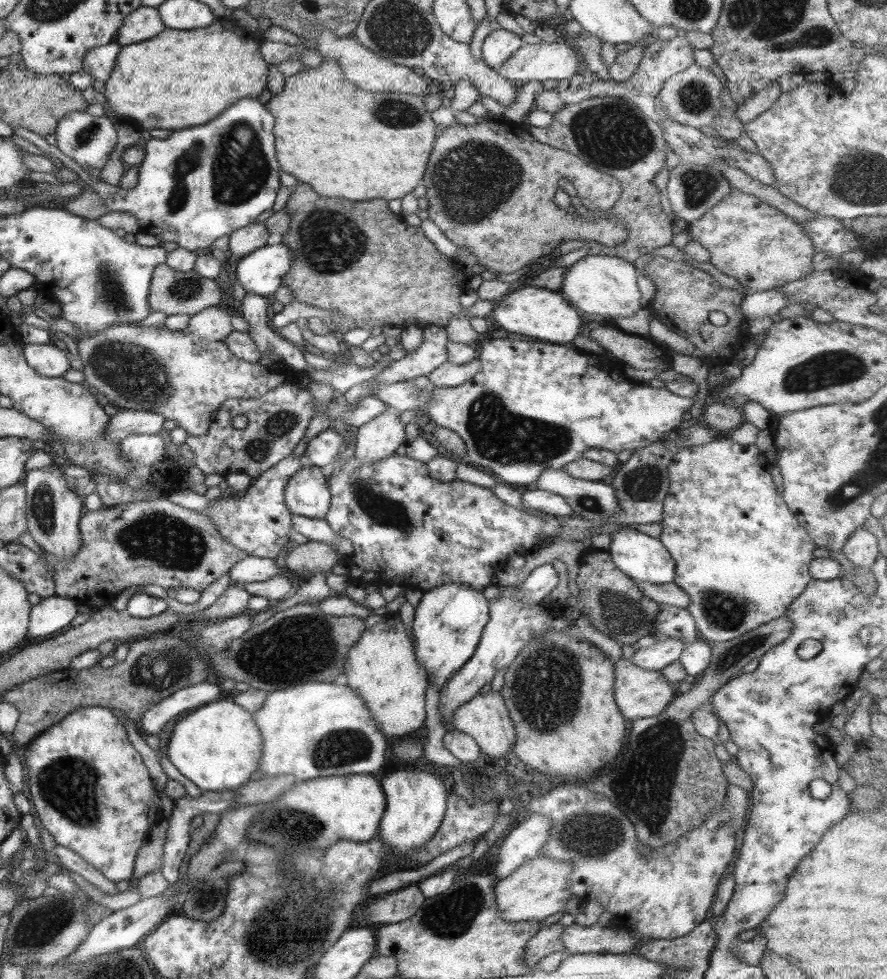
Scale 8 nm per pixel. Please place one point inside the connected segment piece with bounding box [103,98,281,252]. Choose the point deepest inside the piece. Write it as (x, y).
(201, 183)

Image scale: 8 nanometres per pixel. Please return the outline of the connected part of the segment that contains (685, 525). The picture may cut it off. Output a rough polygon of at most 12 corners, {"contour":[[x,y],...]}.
{"contour":[[755,444],[668,464],[659,539],[712,645],[785,616],[817,545]]}

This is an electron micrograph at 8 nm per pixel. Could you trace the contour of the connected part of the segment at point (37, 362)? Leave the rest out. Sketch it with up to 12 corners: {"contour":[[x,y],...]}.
{"contour":[[54,344],[24,346],[27,364],[36,374],[63,377],[69,352]]}

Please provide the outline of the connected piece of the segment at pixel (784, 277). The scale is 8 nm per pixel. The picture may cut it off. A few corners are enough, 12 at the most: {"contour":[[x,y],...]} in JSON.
{"contour":[[737,188],[690,223],[747,292],[814,270],[798,221]]}

